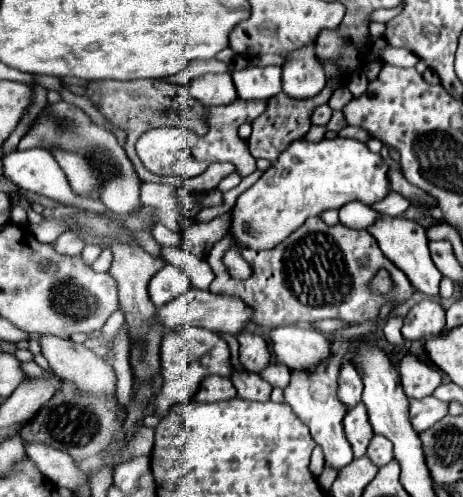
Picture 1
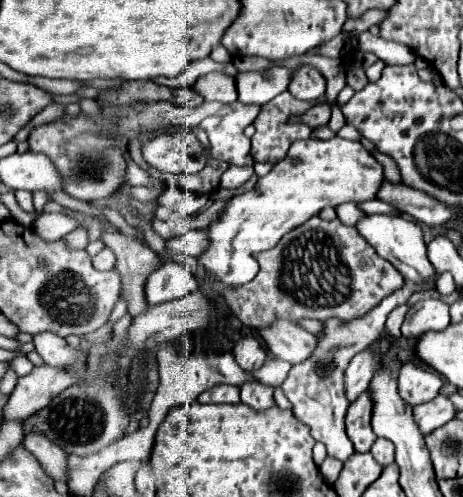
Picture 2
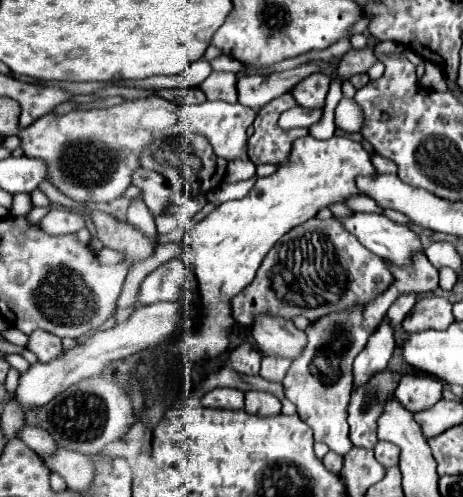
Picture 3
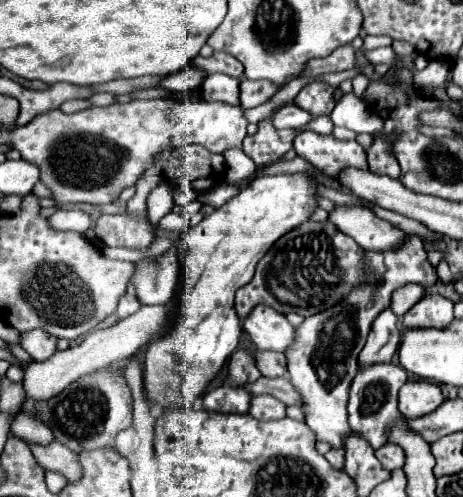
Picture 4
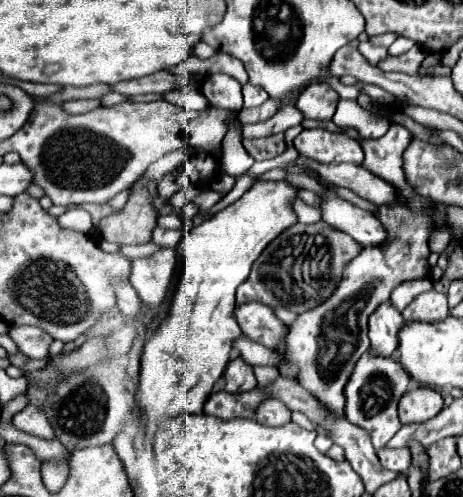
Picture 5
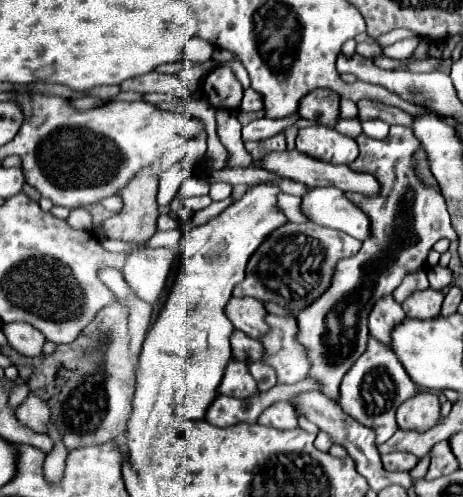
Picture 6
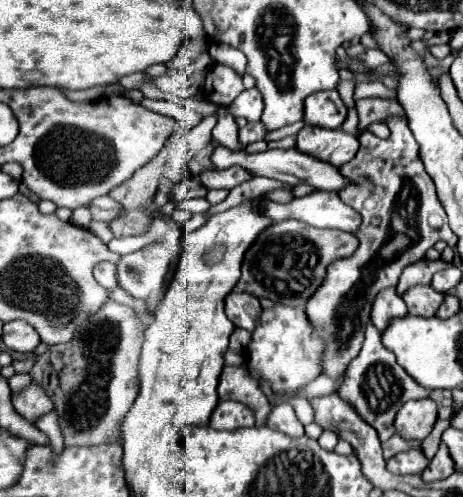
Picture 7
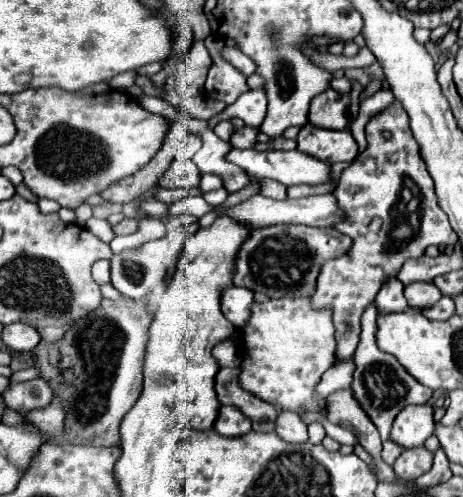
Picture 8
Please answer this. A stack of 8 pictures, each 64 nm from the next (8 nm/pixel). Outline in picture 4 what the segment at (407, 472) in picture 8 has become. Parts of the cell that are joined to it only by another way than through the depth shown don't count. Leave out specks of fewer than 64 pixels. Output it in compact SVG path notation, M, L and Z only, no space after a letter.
M390 442L384 444L382 448L376 450L376 458L390 472L396 468L404 468L404 450L398 444L390 444Z

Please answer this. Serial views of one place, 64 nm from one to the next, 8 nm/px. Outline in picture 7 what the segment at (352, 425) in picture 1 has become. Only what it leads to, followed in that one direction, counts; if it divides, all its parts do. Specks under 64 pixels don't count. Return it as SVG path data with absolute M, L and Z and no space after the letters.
M368 322L368 328L364 332L362 350L350 362L346 376L344 376L344 384L340 386L338 392L346 402L350 402L356 408L356 412L372 428L376 428L382 442L386 442L394 434L394 416L404 402L430 398L430 390L416 384L416 380L412 380L412 376L396 362L396 356L382 346L380 332L378 328L374 328L372 322Z

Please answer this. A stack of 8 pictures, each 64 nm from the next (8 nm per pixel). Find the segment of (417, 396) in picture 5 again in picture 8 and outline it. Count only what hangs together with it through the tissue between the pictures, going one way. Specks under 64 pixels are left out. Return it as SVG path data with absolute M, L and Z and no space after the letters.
M406 406L394 420L390 440L404 450L424 446L428 436L434 432L434 420L432 420L432 406Z

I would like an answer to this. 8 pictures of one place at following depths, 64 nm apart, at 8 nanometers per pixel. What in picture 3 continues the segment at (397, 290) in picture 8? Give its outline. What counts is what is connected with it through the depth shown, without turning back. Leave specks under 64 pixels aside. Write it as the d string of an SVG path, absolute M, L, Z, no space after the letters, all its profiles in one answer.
M384 318L384 324L376 328L364 350L354 360L354 384L360 386L368 382L376 372L386 370L394 348L396 348L394 328L390 326L390 320Z

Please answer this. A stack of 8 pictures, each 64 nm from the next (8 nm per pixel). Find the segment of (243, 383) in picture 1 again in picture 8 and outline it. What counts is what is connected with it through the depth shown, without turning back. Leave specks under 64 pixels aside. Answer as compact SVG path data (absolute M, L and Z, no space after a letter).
M280 412L276 420L276 434L282 436L282 440L288 440L292 444L308 442L308 428L302 420L298 420L292 412Z

